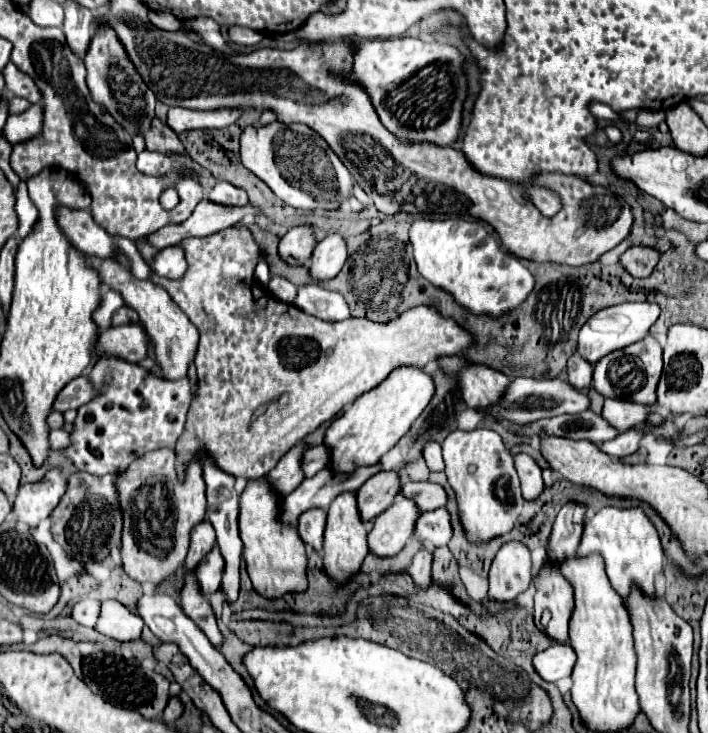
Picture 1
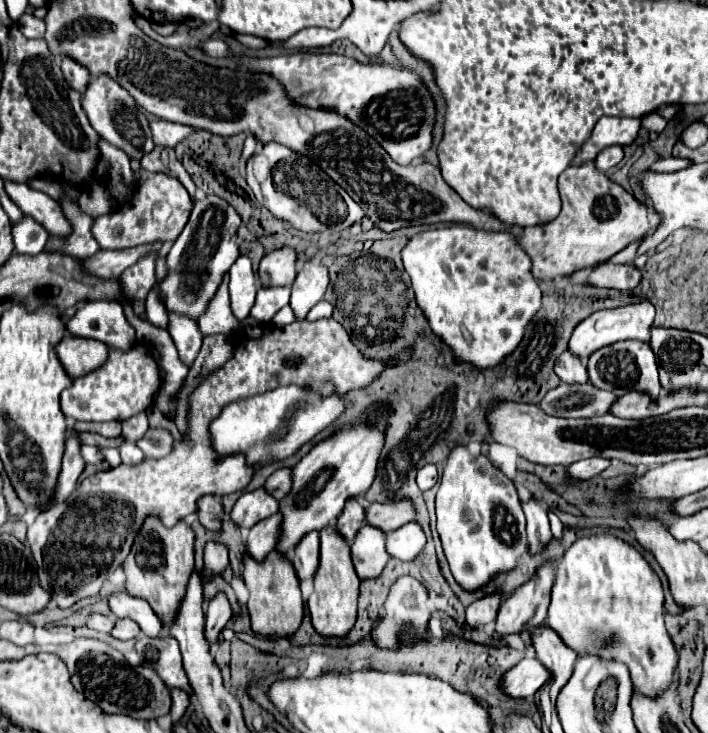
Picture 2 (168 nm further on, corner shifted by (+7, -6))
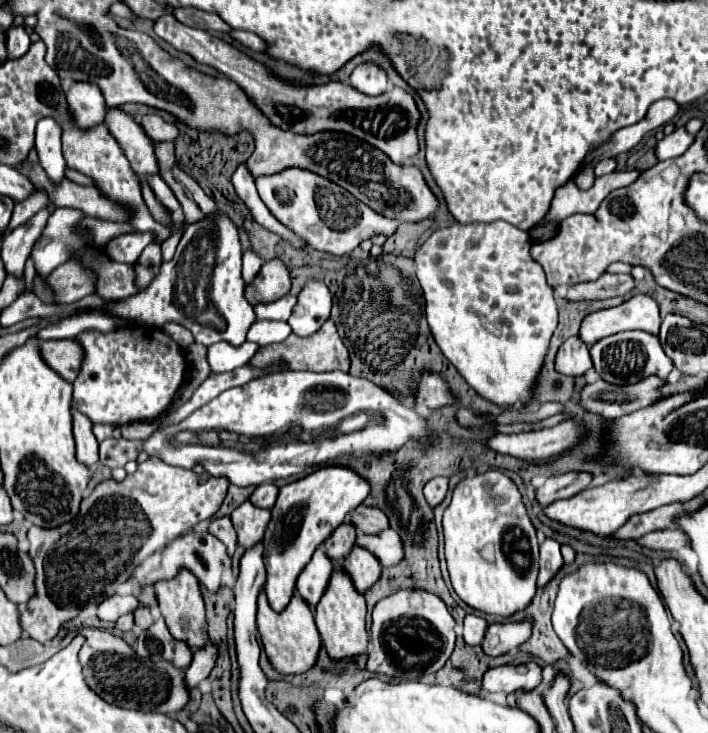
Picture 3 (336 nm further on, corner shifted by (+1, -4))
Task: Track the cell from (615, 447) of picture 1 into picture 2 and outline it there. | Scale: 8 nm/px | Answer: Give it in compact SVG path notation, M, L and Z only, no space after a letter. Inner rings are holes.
M604 458L580 460L580 462L574 462L572 466L568 466L566 478L568 478L568 480L574 480L574 482L592 480L592 478L596 478L602 470L606 470L608 466L610 466L610 460L604 460Z

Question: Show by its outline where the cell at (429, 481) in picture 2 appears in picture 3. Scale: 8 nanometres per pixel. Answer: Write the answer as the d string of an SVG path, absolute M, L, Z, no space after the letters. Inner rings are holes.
M436 476L436 478L432 478L430 482L426 482L426 486L424 486L424 496L426 496L428 504L434 508L436 504L440 504L440 502L444 500L446 490L448 490L448 478Z

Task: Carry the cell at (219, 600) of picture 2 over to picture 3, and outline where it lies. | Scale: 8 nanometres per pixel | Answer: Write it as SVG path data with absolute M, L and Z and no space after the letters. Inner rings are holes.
M206 642L206 646L202 646L202 650L196 650L194 660L192 660L190 668L186 670L186 678L184 678L186 688L198 686L198 682L204 680L212 672L218 656L220 656L220 652L214 642Z

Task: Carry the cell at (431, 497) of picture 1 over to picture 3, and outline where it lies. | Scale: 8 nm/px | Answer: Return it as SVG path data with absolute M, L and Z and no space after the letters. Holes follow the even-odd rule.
M364 504L358 506L358 510L352 512L350 520L364 534L380 534L382 530L390 528L388 516L380 508L372 508L372 506L364 506Z

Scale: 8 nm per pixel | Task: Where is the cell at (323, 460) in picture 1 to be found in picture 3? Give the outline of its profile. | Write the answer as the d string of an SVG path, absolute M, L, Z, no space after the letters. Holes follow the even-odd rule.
M272 482L260 484L256 492L250 496L250 500L254 500L256 506L260 508L272 508L276 504L276 498L278 498L278 486Z

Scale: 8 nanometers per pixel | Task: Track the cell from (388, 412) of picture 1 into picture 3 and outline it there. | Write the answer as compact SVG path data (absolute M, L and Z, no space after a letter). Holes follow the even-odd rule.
M322 466L312 474L280 488L276 506L272 508L272 522L264 534L264 562L266 562L266 594L274 610L284 610L290 602L298 574L312 558L318 544L322 544L346 516L360 506L370 494L370 482L348 466Z

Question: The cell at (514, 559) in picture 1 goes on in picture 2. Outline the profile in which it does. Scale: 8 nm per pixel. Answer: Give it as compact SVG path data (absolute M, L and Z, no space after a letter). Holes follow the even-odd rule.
M498 594L476 600L474 604L470 604L466 608L466 626L468 628L482 628L486 624L492 624L496 620L500 604L502 604L502 598Z

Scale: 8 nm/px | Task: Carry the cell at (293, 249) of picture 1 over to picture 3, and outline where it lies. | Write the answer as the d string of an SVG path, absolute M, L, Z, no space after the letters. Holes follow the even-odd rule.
M274 258L262 266L258 272L258 278L254 280L254 286L246 288L246 298L250 304L254 302L274 302L290 292L292 280L286 264L282 264L280 258Z

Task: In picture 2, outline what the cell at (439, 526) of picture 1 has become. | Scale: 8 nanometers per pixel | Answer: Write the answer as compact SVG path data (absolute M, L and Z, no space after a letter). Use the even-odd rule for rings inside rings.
M408 522L402 528L388 532L388 554L398 560L414 560L426 544L424 530L416 522Z

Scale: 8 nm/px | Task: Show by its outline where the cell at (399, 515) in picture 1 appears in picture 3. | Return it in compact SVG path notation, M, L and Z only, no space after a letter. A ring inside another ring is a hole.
M354 546L352 552L342 560L342 564L348 570L348 574L352 576L358 592L368 590L370 586L374 586L380 580L382 564L378 562L378 558L368 548Z

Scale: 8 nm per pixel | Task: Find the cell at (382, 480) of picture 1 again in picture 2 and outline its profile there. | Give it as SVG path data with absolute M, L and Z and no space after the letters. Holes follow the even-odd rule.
M352 498L352 500L348 500L344 512L340 514L340 518L336 522L336 530L348 544L352 544L352 540L354 540L354 536L362 524L364 524L362 506L356 502L356 498Z

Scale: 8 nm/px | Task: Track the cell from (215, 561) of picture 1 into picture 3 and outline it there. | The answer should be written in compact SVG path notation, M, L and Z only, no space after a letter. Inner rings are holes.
M226 516L226 518L216 518L216 520L212 520L208 532L214 534L214 536L226 546L226 550L228 550L230 556L234 554L234 550L236 550L236 532L234 532L232 522L230 522L228 516Z

